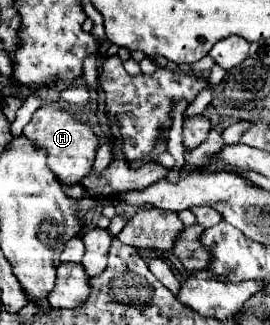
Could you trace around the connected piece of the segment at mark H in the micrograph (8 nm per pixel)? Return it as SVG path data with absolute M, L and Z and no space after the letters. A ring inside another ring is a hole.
M45 105L33 113L33 119L23 129L23 135L29 137L29 141L35 143L35 147L43 149L47 153L47 165L55 173L57 181L63 185L63 189L81 185L81 181L91 173L93 161L95 161L95 149L97 149L97 137L95 133L81 123L71 113L59 109L59 105Z

